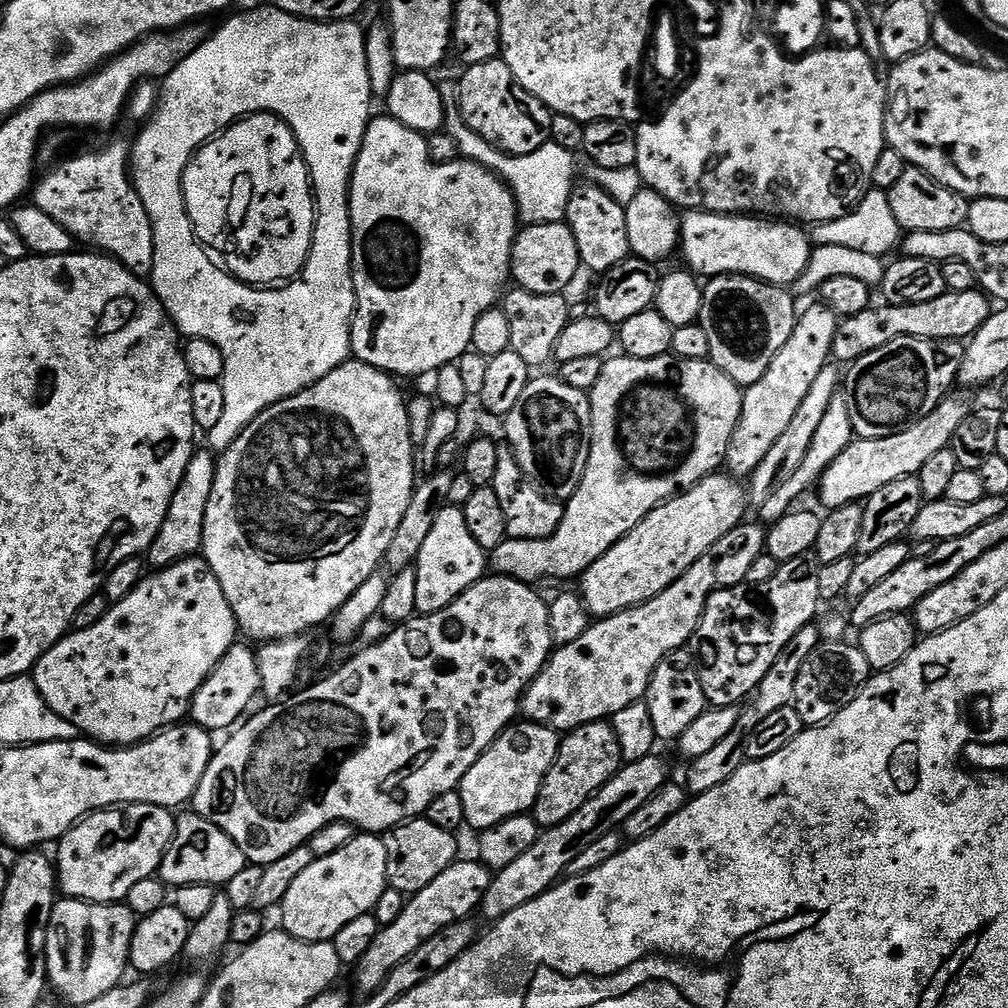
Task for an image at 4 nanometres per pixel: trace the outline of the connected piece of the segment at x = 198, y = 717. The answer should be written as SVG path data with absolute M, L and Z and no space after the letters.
M243 643L233 644L232 649L222 658L222 662L214 666L206 682L202 682L202 686L198 686L194 694L190 709L191 723L206 729L207 732L219 734L223 728L235 729L249 715L248 707L255 702L256 696L261 695L256 652L248 649L247 643Z

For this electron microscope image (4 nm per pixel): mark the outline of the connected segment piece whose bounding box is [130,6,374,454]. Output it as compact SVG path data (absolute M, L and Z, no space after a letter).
M271 6L252 8L249 12L240 12L237 16L231 16L227 17L229 20L217 32L215 29L208 39L197 46L194 54L186 57L172 73L164 77L162 87L158 92L156 111L148 117L146 123L141 127L145 128L141 130L136 145L133 143L130 148L132 184L136 188L138 198L142 198L142 206L146 206L146 214L150 214L150 226L154 230L154 270L150 277L152 291L162 302L162 306L168 312L168 317L175 324L181 337L206 338L206 342L214 342L214 346L218 346L218 350L222 350L222 358L224 359L222 383L226 394L226 407L221 420L214 425L214 430L210 430L206 434L206 440L209 444L207 447L216 454L223 454L240 437L242 430L246 430L246 426L250 426L250 422L254 422L254 418L258 418L258 414L262 414L262 410L266 410L270 406L314 386L319 380L326 378L326 374L330 374L335 368L342 366L350 359L352 356L352 317L356 315L356 291L354 290L352 268L324 268L324 264L320 264L318 260L314 260L314 266L308 270L303 282L296 284L296 288L288 288L288 292L267 292L266 294L248 292L248 288L240 288L239 284L232 284L232 280L228 280L228 276L220 276L220 272L216 272L215 268L212 268L212 264L205 260L205 255L199 252L195 246L188 244L187 217L184 215L184 208L181 205L180 169L185 169L186 162L189 159L188 154L206 141L206 137L211 132L216 132L217 129L225 129L225 124L232 121L233 118L242 119L246 115L254 115L255 112L263 113L267 109L273 109L288 116L288 120L291 121L291 129L298 136L298 141L303 143L304 160L310 164L310 173L315 175L316 182L326 184L322 190L318 191L330 192L328 196L320 196L319 201L322 208L344 208L348 204L348 187L352 185L352 171L356 165L358 150L364 141L368 121L374 116L374 111L372 112L374 97L370 90L370 70L366 70L366 42L364 41L366 32L363 27L360 29L356 25L355 19L303 20L300 16L291 16L290 13L283 12L281 8Z

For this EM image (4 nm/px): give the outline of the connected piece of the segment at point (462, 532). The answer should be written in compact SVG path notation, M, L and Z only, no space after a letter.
M446 506L441 510L430 535L422 545L422 550L418 550L414 567L418 578L416 611L421 616L446 610L446 606L450 606L458 597L466 594L470 586L484 579L486 553L482 546L478 546L478 542L474 542L474 537L466 526L463 507Z

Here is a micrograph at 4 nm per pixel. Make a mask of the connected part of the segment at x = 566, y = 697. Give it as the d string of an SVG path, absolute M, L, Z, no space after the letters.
M745 522L739 524L722 542L718 542L682 578L678 578L662 594L650 598L644 604L626 609L613 616L597 619L588 627L586 634L578 638L578 642L559 645L548 657L548 662L534 678L534 682L520 701L520 711L525 721L541 724L556 729L557 733L567 734L578 726L589 724L595 720L608 720L618 714L618 710L626 710L626 706L641 703L648 695L648 687L652 681L654 670L662 658L672 652L681 651L684 644L695 637L704 611L708 609L708 599L722 588L733 588L745 583L750 574L750 565L766 552L766 528L763 523Z

